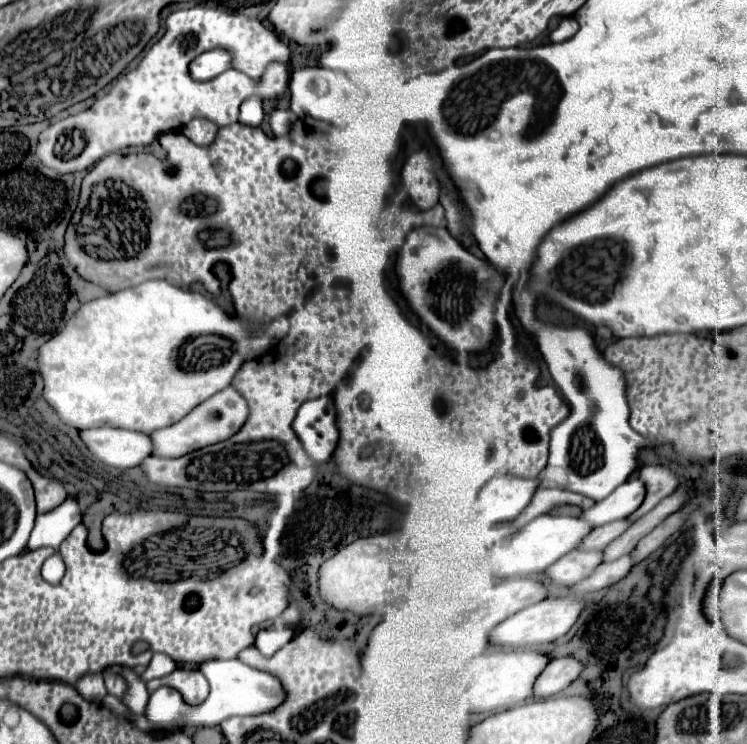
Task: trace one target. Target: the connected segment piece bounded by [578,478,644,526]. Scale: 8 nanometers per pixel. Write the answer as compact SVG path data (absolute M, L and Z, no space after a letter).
M634 478L624 484L620 484L612 494L608 494L604 500L594 502L592 508L580 510L578 518L588 520L592 526L604 526L612 520L622 520L630 516L644 500L644 484Z

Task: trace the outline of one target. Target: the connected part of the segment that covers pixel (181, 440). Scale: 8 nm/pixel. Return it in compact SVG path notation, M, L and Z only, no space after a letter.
M228 386L220 392L216 392L214 396L210 396L208 400L204 400L202 404L198 404L188 416L184 416L176 424L152 432L150 434L152 446L154 446L152 456L176 458L176 456L184 456L188 452L200 450L204 446L228 440L232 434L236 434L242 428L242 424L246 422L246 416L248 416L246 400L240 396L240 392L236 392L232 386Z

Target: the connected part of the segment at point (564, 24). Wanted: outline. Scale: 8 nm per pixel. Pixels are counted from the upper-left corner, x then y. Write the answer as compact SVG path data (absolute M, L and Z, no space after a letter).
M568 16L568 18L562 18L560 26L550 34L550 40L552 42L562 42L562 40L572 38L576 32L578 32L578 22L572 16Z

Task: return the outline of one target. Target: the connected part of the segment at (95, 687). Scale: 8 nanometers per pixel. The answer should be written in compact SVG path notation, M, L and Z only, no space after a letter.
M88 674L78 680L76 690L86 698L86 700L100 700L106 696L106 686L102 680L102 674Z

